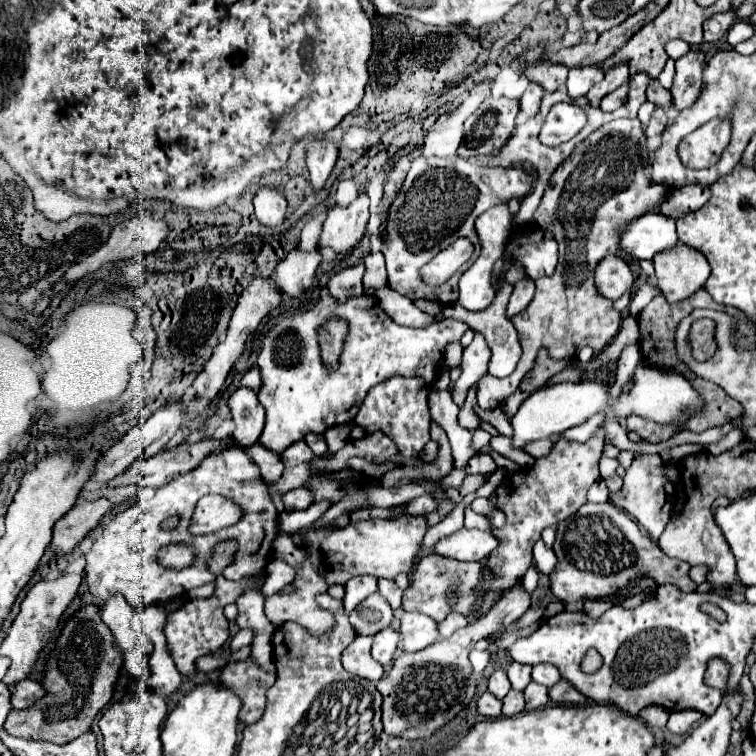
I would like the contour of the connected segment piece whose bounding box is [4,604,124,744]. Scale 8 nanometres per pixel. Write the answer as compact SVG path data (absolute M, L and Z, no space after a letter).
M84 604L62 626L54 650L46 660L46 670L40 680L46 695L26 710L12 710L4 728L18 738L48 740L68 744L74 738L90 732L96 714L112 700L114 682L124 664L124 652L116 646L112 632L100 618L100 608Z

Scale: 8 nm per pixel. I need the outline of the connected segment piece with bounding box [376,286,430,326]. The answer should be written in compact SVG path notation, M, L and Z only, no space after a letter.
M384 286L380 290L376 290L376 298L378 298L378 304L380 308L390 316L394 318L398 324L406 324L406 326L424 326L430 316L420 312L412 300L408 300L406 296L398 294L396 290Z

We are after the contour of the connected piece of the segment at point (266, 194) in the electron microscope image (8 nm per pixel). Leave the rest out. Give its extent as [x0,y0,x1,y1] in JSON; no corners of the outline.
[254,188,286,226]

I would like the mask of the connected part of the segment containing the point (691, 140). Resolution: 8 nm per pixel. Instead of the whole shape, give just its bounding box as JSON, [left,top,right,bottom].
[678,120,730,168]

